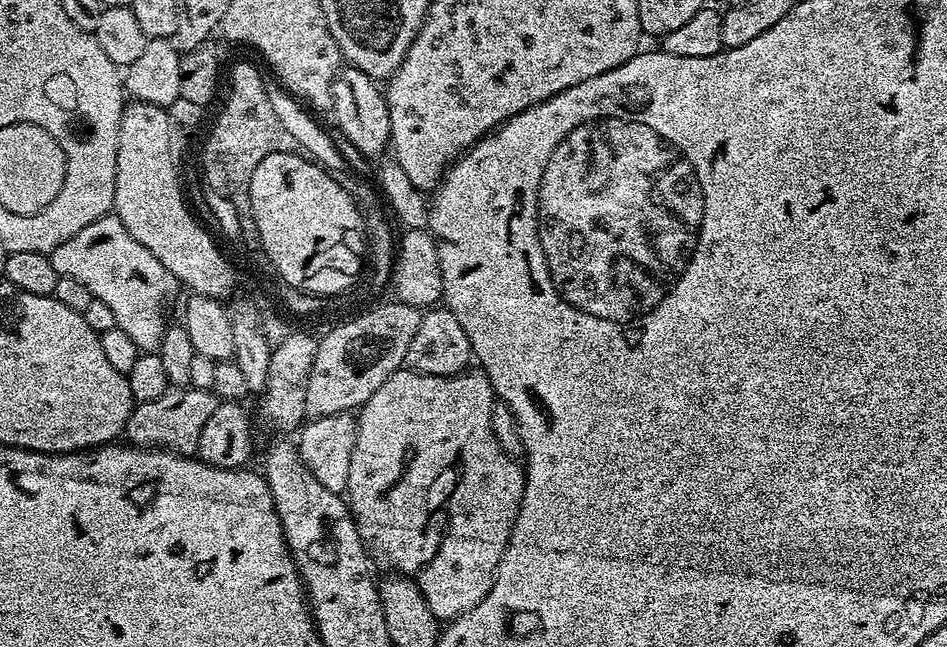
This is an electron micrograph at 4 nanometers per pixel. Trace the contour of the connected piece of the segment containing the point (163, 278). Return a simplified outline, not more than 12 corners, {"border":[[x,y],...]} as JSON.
{"border":[[117,216],[50,255],[159,349],[178,282]]}

